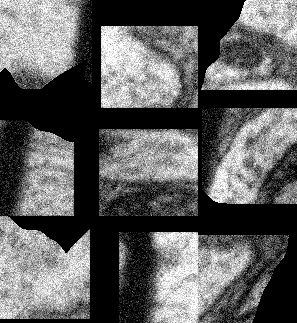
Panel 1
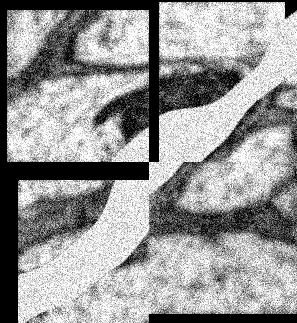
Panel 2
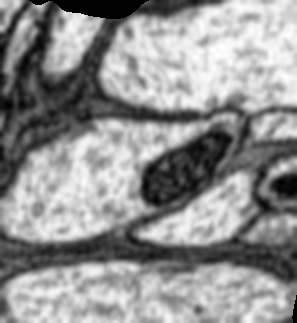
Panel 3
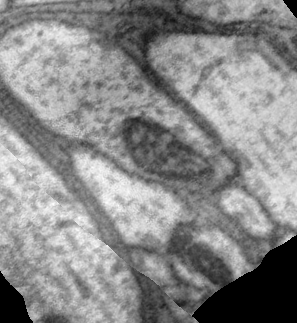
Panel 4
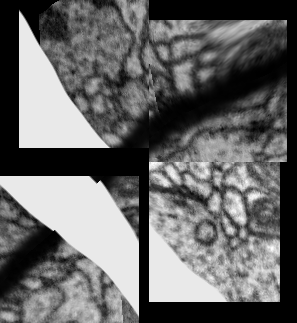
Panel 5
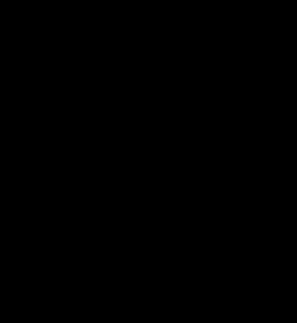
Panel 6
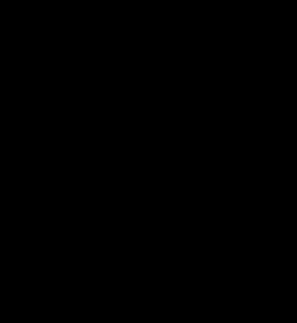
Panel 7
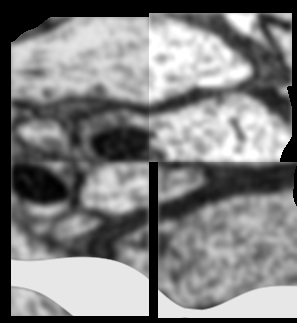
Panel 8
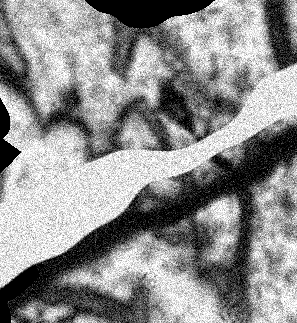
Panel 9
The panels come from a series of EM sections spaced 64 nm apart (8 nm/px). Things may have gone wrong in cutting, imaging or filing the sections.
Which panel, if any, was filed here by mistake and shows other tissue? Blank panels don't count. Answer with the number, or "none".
5

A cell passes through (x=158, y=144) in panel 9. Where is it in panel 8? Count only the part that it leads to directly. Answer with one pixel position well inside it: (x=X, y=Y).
(x=49, y=134)

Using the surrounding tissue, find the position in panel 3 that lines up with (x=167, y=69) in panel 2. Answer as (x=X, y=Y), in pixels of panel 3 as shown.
(x=205, y=123)

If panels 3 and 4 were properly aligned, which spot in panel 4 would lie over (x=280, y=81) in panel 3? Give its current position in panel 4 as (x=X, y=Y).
(x=293, y=196)

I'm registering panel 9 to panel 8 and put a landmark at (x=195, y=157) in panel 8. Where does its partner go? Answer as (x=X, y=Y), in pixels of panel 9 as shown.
(x=186, y=269)

